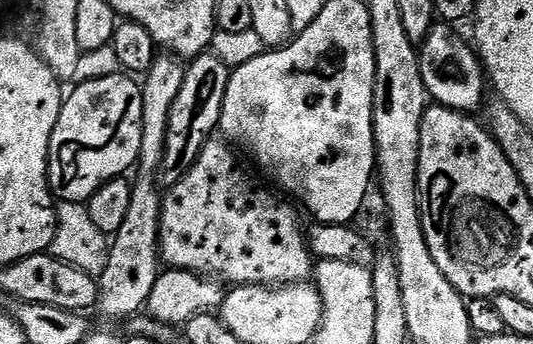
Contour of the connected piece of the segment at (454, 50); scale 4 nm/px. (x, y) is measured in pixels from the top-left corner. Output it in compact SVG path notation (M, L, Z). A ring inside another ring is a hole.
M442 21L431 28L418 50L421 77L425 82L428 98L434 104L471 115L484 104L487 81L478 54L454 31L456 30L450 24Z

